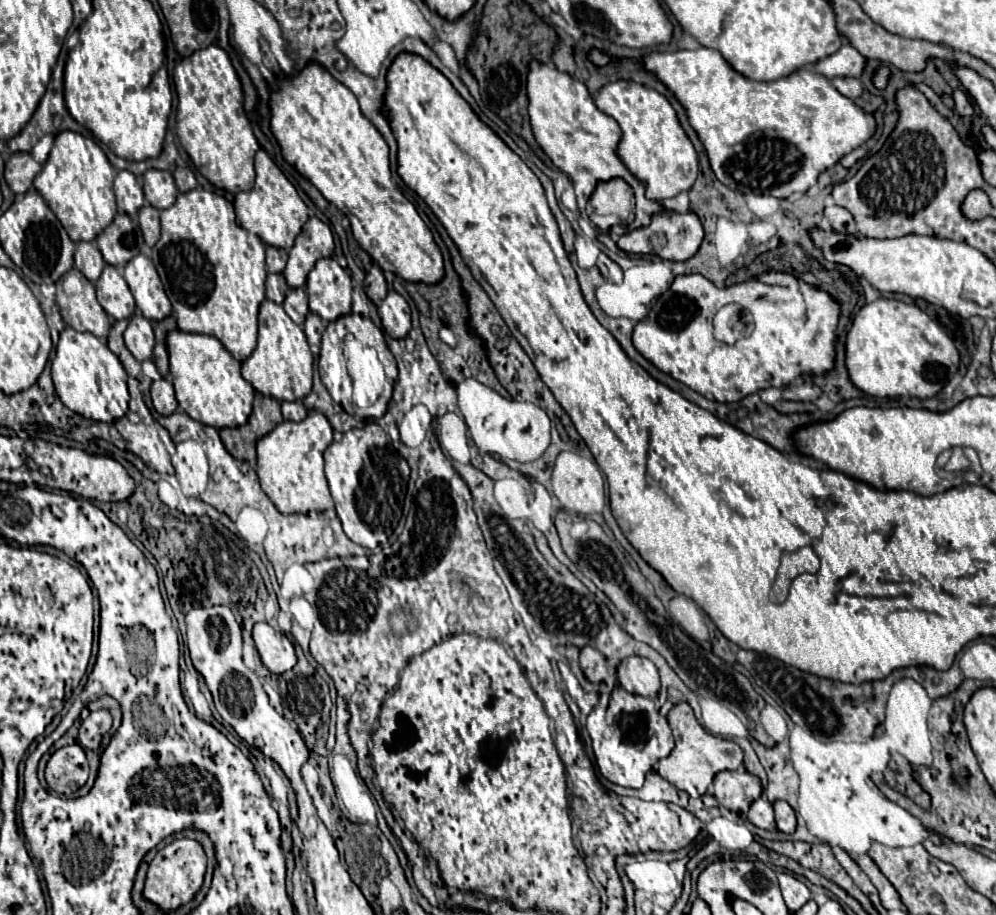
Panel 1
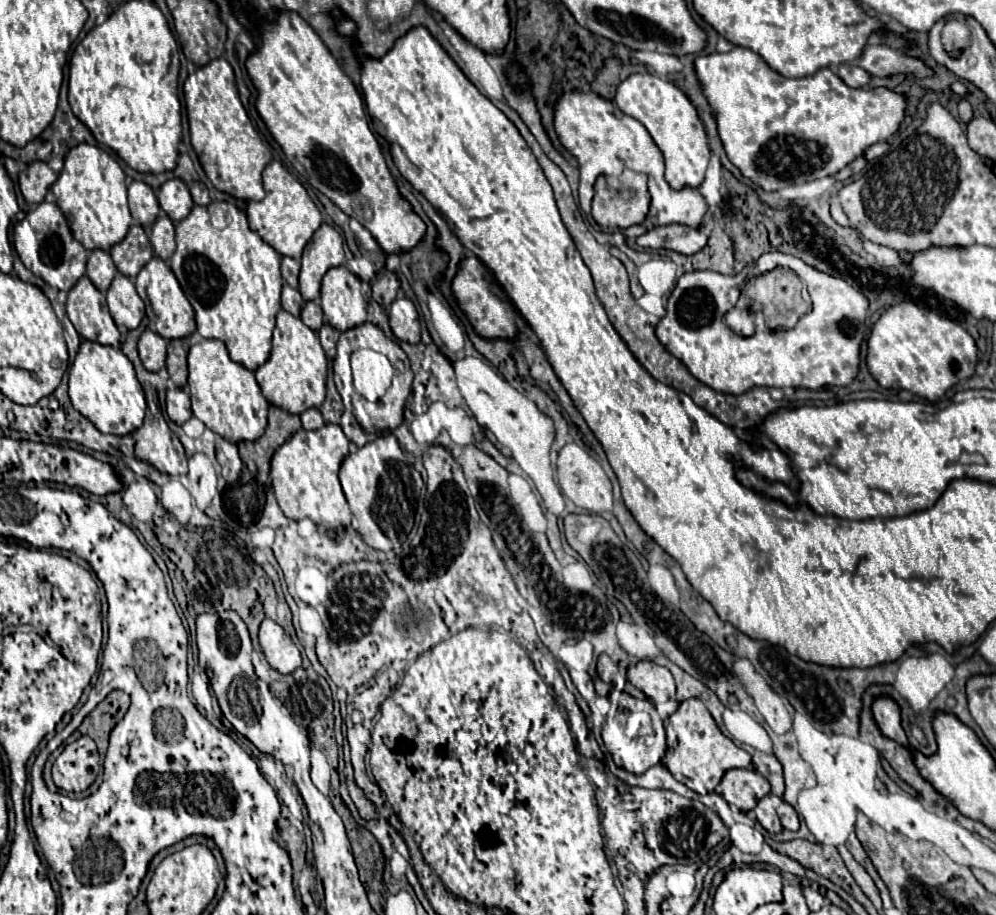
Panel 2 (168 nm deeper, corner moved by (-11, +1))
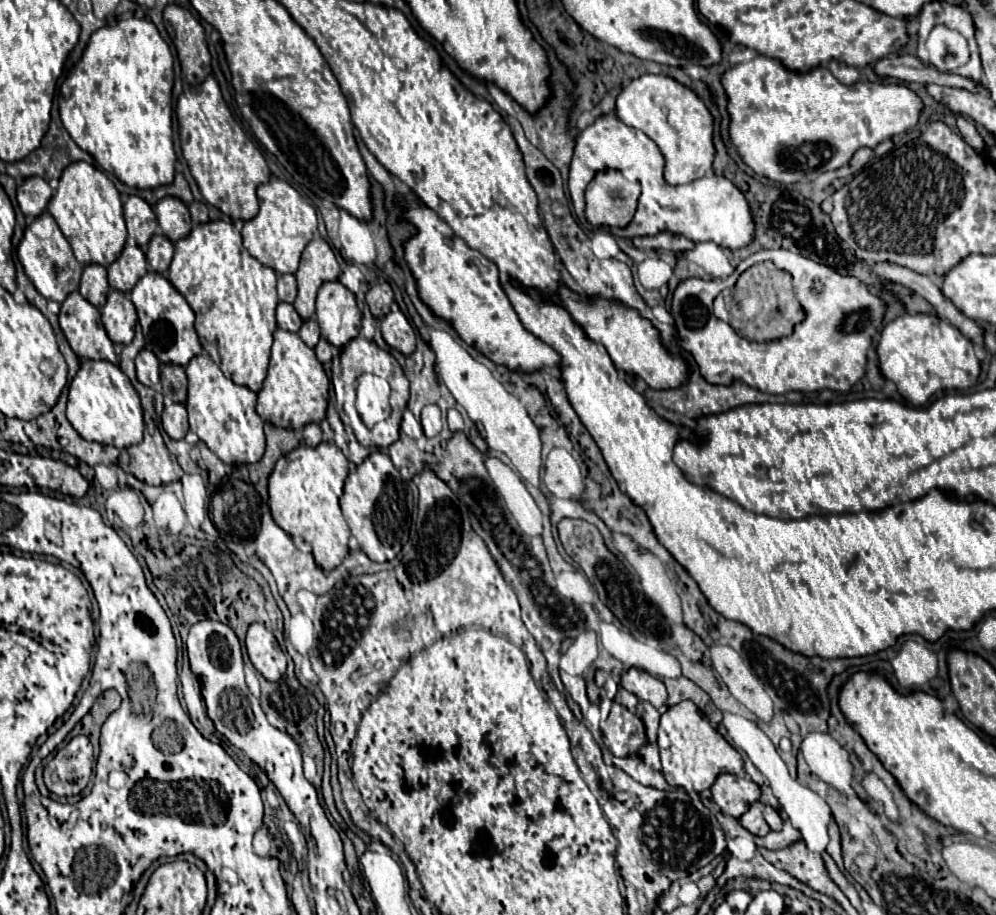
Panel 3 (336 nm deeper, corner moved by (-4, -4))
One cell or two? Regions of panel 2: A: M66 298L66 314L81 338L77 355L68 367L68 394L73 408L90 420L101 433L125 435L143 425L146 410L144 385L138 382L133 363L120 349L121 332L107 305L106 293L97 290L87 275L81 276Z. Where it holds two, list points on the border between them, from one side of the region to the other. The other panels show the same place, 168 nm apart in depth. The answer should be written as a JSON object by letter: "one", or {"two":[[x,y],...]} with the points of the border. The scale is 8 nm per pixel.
{"A":{"two":[[81,339],[98,341],[119,349]]}}

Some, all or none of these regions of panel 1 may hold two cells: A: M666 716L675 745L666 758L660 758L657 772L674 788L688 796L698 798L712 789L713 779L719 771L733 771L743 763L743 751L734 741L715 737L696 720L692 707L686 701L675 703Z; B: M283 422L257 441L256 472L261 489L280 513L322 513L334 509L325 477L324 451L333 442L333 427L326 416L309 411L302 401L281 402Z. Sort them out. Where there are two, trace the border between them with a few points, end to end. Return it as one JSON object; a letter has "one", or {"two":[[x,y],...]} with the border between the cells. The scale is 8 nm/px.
{"A":"one","B":{"two":[[309,411],[301,420],[283,420]]}}

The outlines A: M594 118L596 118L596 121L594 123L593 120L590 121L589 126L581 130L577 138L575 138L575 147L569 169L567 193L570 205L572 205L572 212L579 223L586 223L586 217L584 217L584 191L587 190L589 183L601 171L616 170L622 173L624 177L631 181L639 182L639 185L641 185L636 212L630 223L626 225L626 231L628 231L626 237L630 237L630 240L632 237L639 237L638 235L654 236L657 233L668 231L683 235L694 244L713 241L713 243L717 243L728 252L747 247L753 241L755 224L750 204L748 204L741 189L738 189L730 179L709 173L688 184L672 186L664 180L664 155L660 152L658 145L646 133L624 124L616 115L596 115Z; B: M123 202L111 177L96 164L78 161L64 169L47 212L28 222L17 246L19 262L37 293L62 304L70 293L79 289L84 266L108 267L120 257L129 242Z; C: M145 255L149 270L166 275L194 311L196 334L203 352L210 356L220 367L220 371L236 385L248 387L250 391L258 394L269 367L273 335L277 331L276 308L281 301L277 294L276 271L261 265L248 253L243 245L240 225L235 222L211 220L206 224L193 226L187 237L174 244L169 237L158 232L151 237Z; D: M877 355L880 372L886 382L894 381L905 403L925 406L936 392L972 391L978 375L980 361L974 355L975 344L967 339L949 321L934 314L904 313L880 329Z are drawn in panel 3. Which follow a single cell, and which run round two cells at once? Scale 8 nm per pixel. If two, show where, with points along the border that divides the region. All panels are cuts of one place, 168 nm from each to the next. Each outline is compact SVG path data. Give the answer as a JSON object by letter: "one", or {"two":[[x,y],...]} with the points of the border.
{"A":"one","B":{"two":[[46,212],[53,218],[71,247],[75,258],[83,266]]},"C":{"two":[[173,244],[173,257],[166,274]]},"D":"one"}

